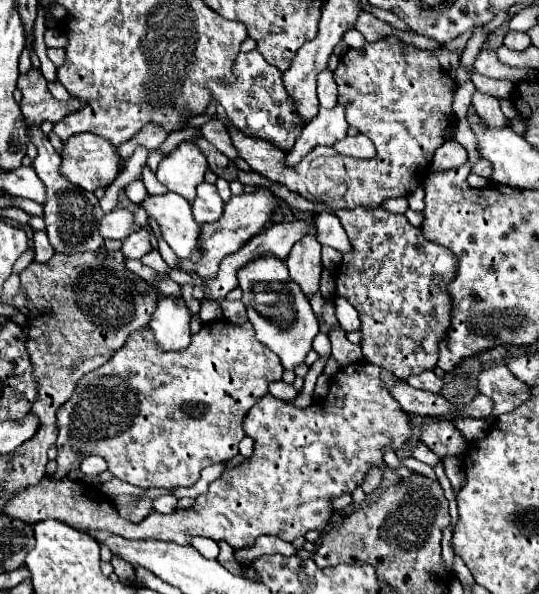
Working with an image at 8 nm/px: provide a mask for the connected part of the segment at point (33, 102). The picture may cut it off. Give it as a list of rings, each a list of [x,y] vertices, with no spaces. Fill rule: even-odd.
[[[34,66],[28,72],[20,74],[18,90],[22,92],[20,108],[22,108],[22,114],[24,114],[24,120],[28,126],[40,126],[46,120],[56,124],[64,116],[86,106],[86,100],[80,100],[74,94],[70,96],[68,102],[56,100],[46,86],[46,78]]]

